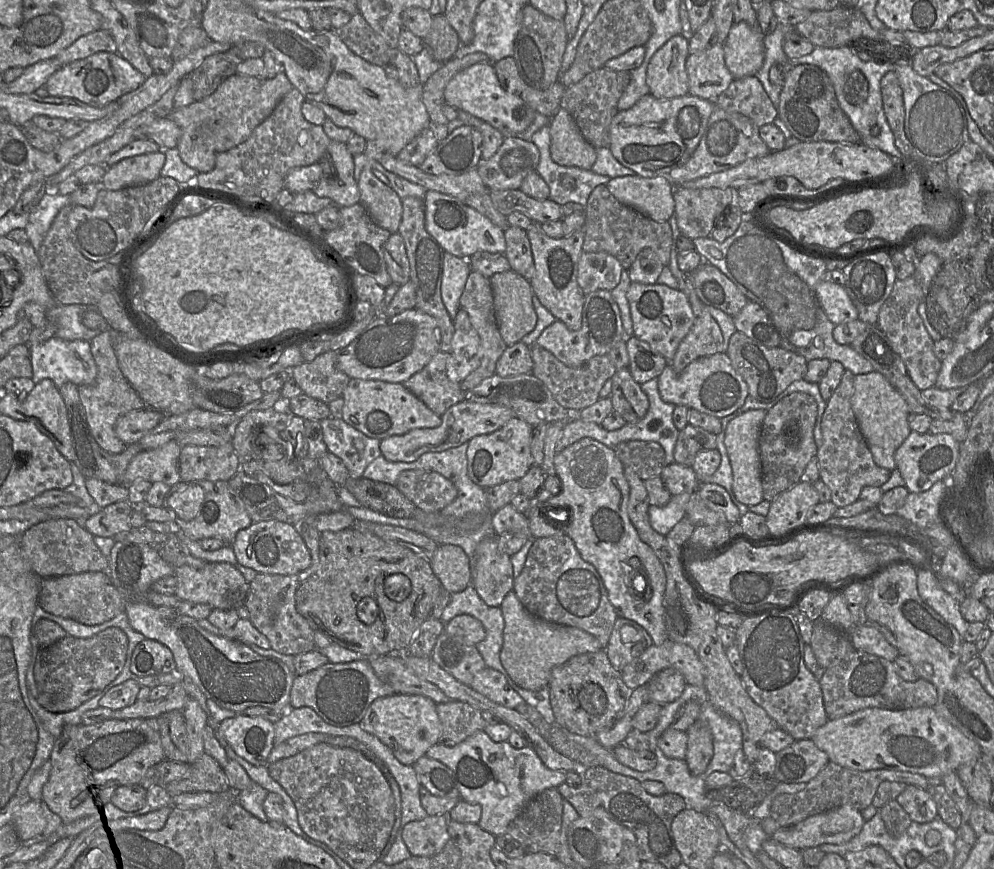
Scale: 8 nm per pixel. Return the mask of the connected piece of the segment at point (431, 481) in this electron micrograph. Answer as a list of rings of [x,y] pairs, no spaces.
[[[405,470],[396,482],[397,488],[424,512],[440,512],[457,497],[455,485],[432,470]]]

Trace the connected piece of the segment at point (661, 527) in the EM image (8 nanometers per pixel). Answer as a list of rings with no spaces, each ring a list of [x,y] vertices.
[[[691,493],[672,495],[665,506],[652,506],[648,509],[649,521],[652,528],[662,534],[667,535],[669,531],[686,516],[686,504]]]

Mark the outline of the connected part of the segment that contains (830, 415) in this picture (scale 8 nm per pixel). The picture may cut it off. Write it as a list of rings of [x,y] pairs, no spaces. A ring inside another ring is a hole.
[[[845,370],[840,384],[834,391],[822,417],[822,445],[818,448],[817,459],[820,479],[831,491],[831,501],[842,508],[860,498],[860,493],[865,486],[881,487],[886,483],[891,471],[875,464],[872,453],[862,436],[851,407],[851,397],[854,392],[855,375]]]

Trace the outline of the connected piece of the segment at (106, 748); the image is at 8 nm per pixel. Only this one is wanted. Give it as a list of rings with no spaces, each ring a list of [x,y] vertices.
[[[108,719],[66,728],[53,741],[51,771],[42,790],[42,803],[65,824],[89,816],[102,816],[118,786],[137,784],[149,769],[165,759],[155,719]]]

